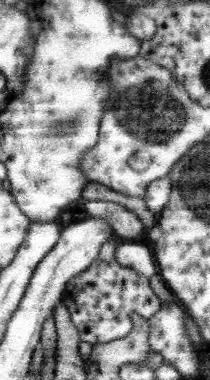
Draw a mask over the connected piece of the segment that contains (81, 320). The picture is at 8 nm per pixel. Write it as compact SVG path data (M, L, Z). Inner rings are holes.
M116 236L101 247L97 261L84 273L73 277L61 302L69 309L72 323L78 328L81 341L92 345L125 338L132 331L132 315L149 320L161 309L161 301L150 288L149 279L118 262L116 249L121 243Z

